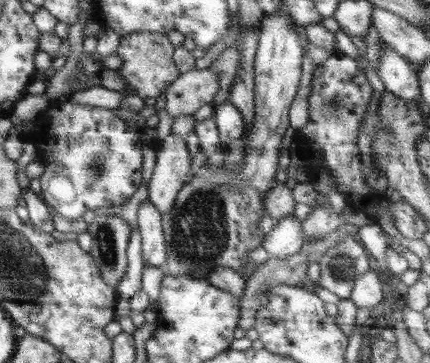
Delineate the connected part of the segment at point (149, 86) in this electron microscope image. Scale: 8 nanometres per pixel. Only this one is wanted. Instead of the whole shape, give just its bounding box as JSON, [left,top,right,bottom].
[116,31,180,108]

